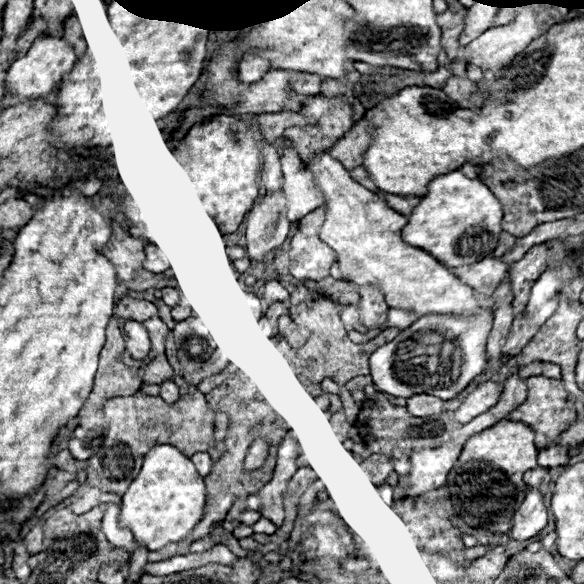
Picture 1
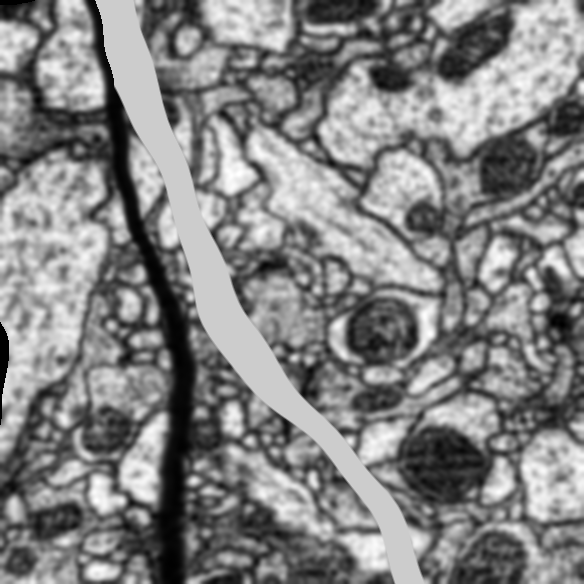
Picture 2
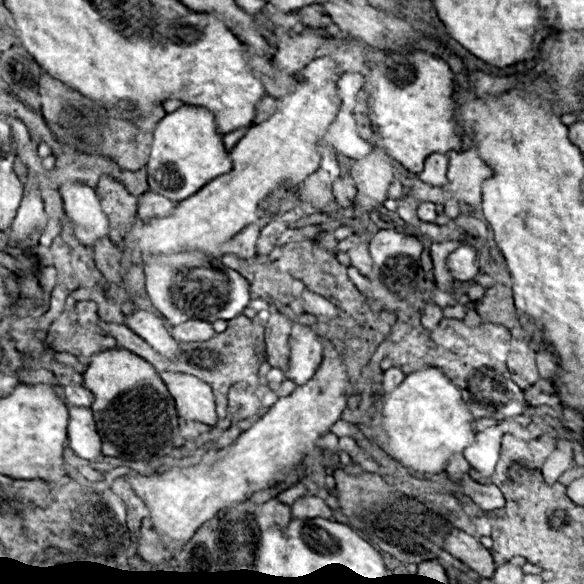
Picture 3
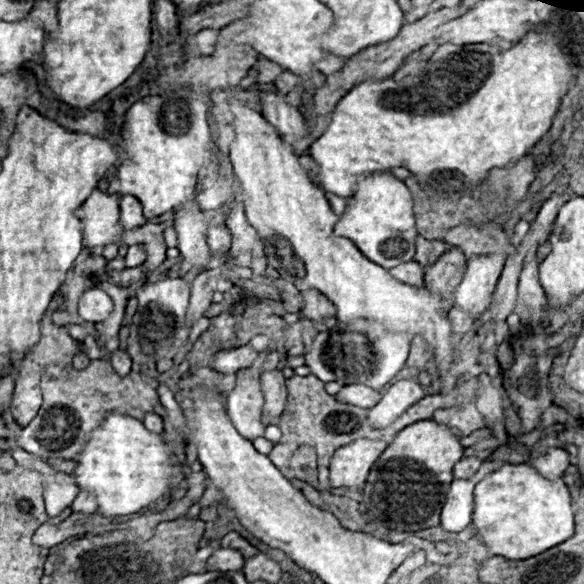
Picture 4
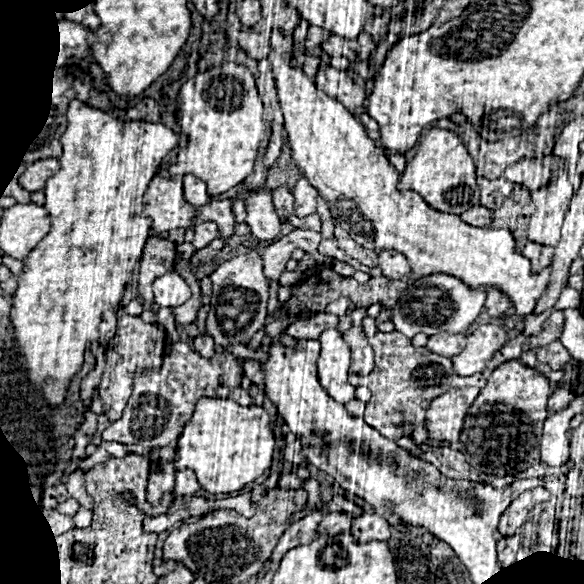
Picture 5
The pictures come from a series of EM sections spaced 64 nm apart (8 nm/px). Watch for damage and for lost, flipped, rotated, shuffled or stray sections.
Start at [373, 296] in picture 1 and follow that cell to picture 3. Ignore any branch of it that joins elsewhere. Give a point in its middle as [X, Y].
[243, 244]

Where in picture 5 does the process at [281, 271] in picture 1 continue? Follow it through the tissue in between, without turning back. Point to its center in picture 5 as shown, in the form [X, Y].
[283, 199]

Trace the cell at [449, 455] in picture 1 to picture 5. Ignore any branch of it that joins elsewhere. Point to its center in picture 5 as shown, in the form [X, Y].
[446, 415]

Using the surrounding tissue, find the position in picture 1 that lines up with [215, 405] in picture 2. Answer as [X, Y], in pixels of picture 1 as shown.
[275, 437]

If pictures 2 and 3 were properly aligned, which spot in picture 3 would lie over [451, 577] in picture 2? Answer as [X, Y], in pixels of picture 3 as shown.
[128, 533]

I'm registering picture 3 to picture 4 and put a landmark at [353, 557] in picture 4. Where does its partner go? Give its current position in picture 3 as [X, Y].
[183, 492]

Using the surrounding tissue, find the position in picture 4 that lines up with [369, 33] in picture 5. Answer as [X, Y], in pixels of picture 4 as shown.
[326, 77]

